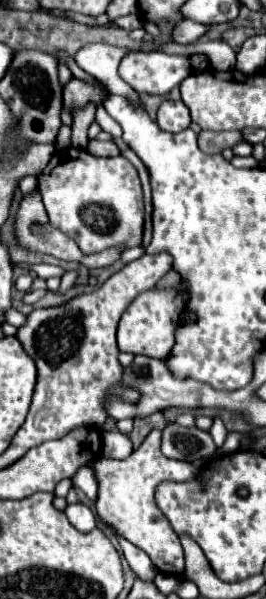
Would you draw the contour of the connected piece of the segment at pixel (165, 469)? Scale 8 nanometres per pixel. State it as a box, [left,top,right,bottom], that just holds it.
[88,429,198,575]

